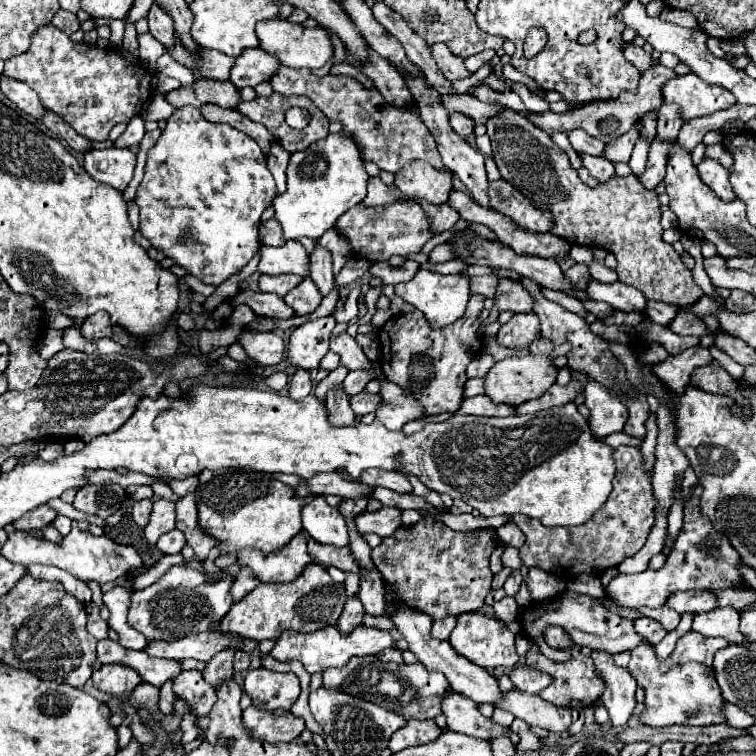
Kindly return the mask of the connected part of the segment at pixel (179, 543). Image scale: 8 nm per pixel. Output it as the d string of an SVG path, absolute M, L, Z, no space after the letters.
M172 529L172 531L164 533L164 535L158 539L156 545L158 545L158 549L160 549L162 553L170 553L170 555L174 555L174 553L178 553L178 551L186 545L186 537L184 537L182 531Z

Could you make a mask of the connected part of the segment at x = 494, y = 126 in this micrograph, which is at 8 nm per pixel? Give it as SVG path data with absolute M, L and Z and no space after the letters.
M504 109L486 127L502 179L526 195L534 207L552 213L556 223L550 233L572 245L608 249L618 261L618 279L640 289L650 301L690 307L704 295L694 283L692 271L682 263L674 247L662 239L658 193L644 189L638 177L614 177L602 185L588 187L580 181L578 171L572 169L568 155L526 117Z

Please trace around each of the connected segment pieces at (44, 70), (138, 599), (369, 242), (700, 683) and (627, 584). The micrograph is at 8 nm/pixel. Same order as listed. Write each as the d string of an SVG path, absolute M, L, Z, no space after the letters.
M54 25L38 29L32 35L30 49L6 61L4 75L18 79L34 89L46 109L58 113L68 125L74 127L76 133L82 133L90 141L106 141L112 127L118 123L128 123L132 115L138 115L146 99L152 95L152 87L140 87L140 81L150 79L150 71L142 65L142 61L128 61L126 55L116 47L98 49L86 43L72 43L70 37L66 33L60 33L60 29L54 29Z
M198 557L184 561L184 565L174 565L148 589L132 593L128 623L152 641L174 641L190 633L208 631L232 607L234 599L230 597L230 585L238 573L240 569L234 563L222 569L220 575L206 573L204 561Z
M396 201L388 207L364 207L358 203L350 211L346 211L336 221L336 231L340 231L344 237L348 237L354 253L362 259L370 261L388 261L392 255L412 255L420 253L426 241L432 239L430 221L426 217L426 211L414 203L414 201Z
M650 643L638 645L638 649L632 651L632 659L628 663L628 671L632 677L638 681L638 685L644 689L644 711L640 713L640 723L648 727L668 727L668 725L714 725L714 723L724 723L726 715L722 713L724 709L724 697L720 693L720 687L714 679L714 671L706 665L698 665L696 661L690 663L674 663L670 657L668 659L658 659L656 651Z
M698 483L692 485L692 493L686 499L686 507L684 507L684 525L680 529L680 535L676 537L674 549L668 553L666 563L658 571L646 569L638 575L620 573L616 579L610 581L608 593L618 607L626 607L626 609L662 607L666 599L676 591L690 591L690 589L718 591L742 583L742 573L738 571L742 559L738 551L730 545L730 539L718 529L714 529L714 525L706 521L706 515L702 515L700 495L702 495L702 485Z

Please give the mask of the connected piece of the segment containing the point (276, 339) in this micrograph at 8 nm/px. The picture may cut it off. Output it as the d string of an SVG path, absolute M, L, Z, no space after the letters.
M276 331L270 333L242 333L240 345L260 365L278 365L284 359L284 341Z

